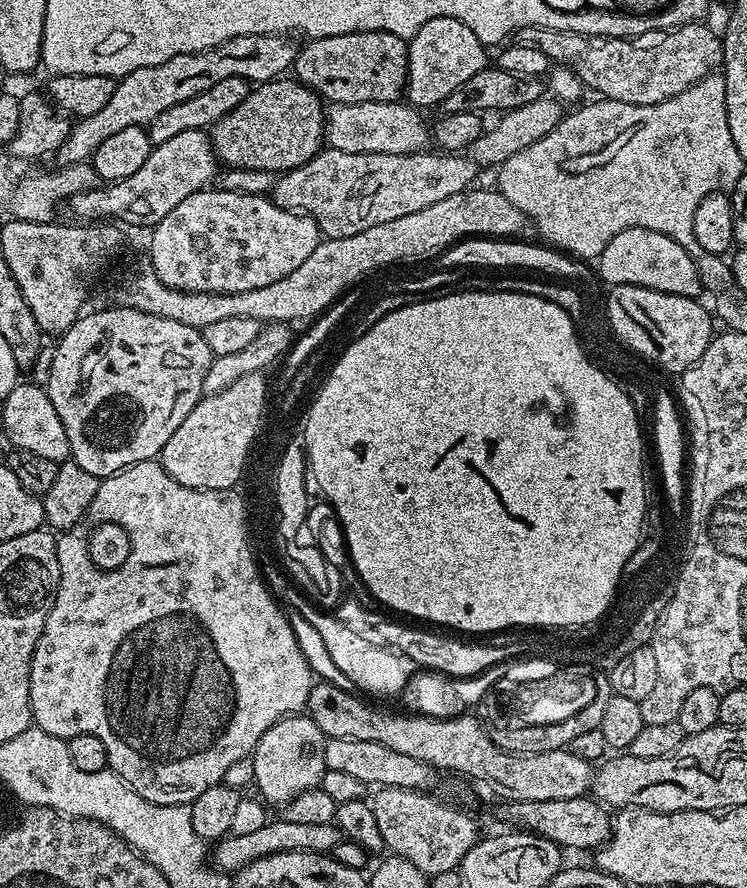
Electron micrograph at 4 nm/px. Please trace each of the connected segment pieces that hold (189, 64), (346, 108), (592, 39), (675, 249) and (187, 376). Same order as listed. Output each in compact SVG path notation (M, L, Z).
M246 34L242 38L230 38L210 50L202 50L194 54L178 54L174 58L166 58L166 62L158 62L158 66L146 66L134 70L130 74L119 77L116 81L116 89L110 99L107 100L106 106L102 110L95 111L89 117L77 119L69 127L66 142L54 153L55 163L60 166L70 164L82 164L91 161L92 155L106 142L106 138L111 138L113 134L118 134L126 130L129 126L147 126L151 124L162 110L170 110L170 106L178 106L194 94L202 94L202 90L210 90L210 86L215 86L217 82L222 82L222 78L242 78L251 82L253 85L265 84L268 80L275 80L283 77L284 72L293 67L296 63L296 53L298 44L295 44L291 35L275 36L274 34Z
M354 102L334 104L324 114L327 147L346 150L346 154L410 154L422 152L430 144L430 124L407 102Z
M704 22L682 24L679 28L669 28L658 32L647 32L631 36L629 40L622 38L606 38L554 30L553 28L523 28L515 33L514 40L525 44L528 48L537 48L553 65L569 68L585 89L593 88L605 100L630 102L631 104L657 104L666 98L674 98L682 94L690 86L694 86L702 78L713 75L724 62L724 41L719 31L707 28Z
M631 228L622 230L602 250L598 258L600 264L600 276L605 280L605 285L633 284L634 286L646 286L650 290L658 290L666 294L678 294L693 298L701 295L700 275L686 250L674 242L666 234L658 234L654 230L645 228Z
M119 306L111 307L104 308L101 312L85 311L78 320L63 332L58 340L60 344L55 345L53 365L46 377L46 391L54 404L54 409L58 412L58 417L62 420L62 425L65 427L69 439L71 459L75 460L78 466L82 466L82 470L87 470L89 474L101 478L112 476L115 472L120 472L132 464L155 460L159 457L161 450L166 446L166 442L170 442L171 436L174 435L174 430L178 430L178 426L182 426L186 414L190 414L190 410L194 410L194 406L200 404L204 396L206 370L210 370L210 362L213 358L210 346L206 346L204 333L201 329L182 326L182 322L170 322L170 318L158 318L154 314L146 314L142 310Z

